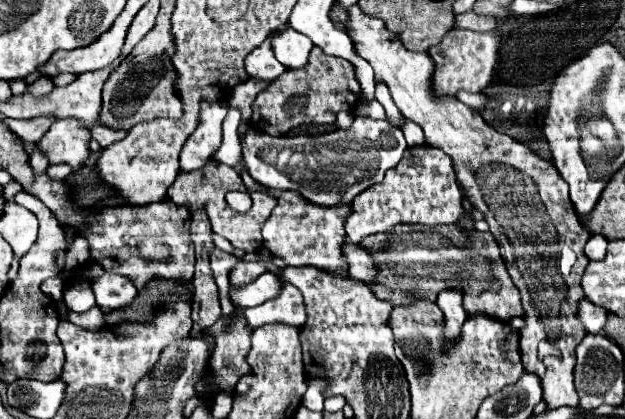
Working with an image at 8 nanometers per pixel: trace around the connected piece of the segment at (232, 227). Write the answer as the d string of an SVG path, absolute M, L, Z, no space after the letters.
M208 164L204 168L204 172L180 172L174 180L174 184L168 188L168 198L178 204L178 206L186 206L190 212L196 212L196 210L206 210L208 218L210 218L210 224L212 224L212 230L220 236L224 236L232 246L234 250L242 250L242 252L258 252L258 248L262 246L262 234L260 234L260 226L266 222L266 216L270 216L270 212L274 210L274 204L276 204L276 198L270 196L270 194L260 194L260 192L254 192L250 194L252 196L252 208L244 214L240 212L234 212L228 202L226 202L226 192L232 192L232 190L242 190L244 184L242 184L242 178L240 174L226 166L226 164Z

